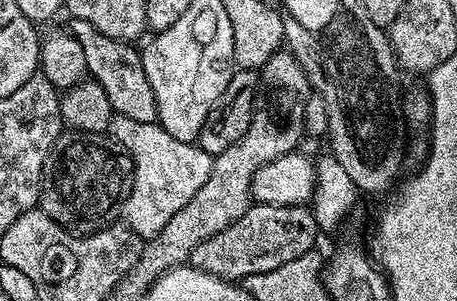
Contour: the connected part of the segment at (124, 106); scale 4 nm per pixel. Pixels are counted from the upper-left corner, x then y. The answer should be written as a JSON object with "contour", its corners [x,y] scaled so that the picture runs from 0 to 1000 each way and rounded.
{"contour":[[[166,60],[151,66],[153,113],[175,136],[184,163],[184,203],[190,239],[201,252],[204,272],[214,276],[236,309],[236,336],[245,349],[249,379],[289,389],[289,402],[333,409],[344,399],[341,322],[333,322],[333,282],[324,282],[324,256],[315,256],[315,216],[300,153],[267,143],[260,130],[228,123],[219,96],[201,96],[193,70]]]}

